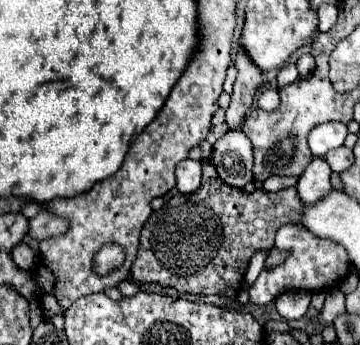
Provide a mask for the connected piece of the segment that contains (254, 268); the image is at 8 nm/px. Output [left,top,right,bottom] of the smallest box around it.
[244,255,267,286]

